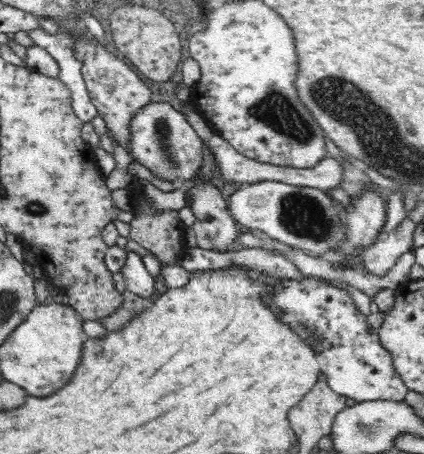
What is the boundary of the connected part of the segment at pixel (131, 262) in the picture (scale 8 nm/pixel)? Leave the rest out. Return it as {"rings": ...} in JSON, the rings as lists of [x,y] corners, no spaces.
{"rings":[[[126,250],[126,261],[124,261],[124,267],[120,269],[120,272],[122,272],[125,280],[125,287],[130,292],[154,300],[159,297],[154,288],[156,281],[146,270],[141,257],[140,254]]]}

